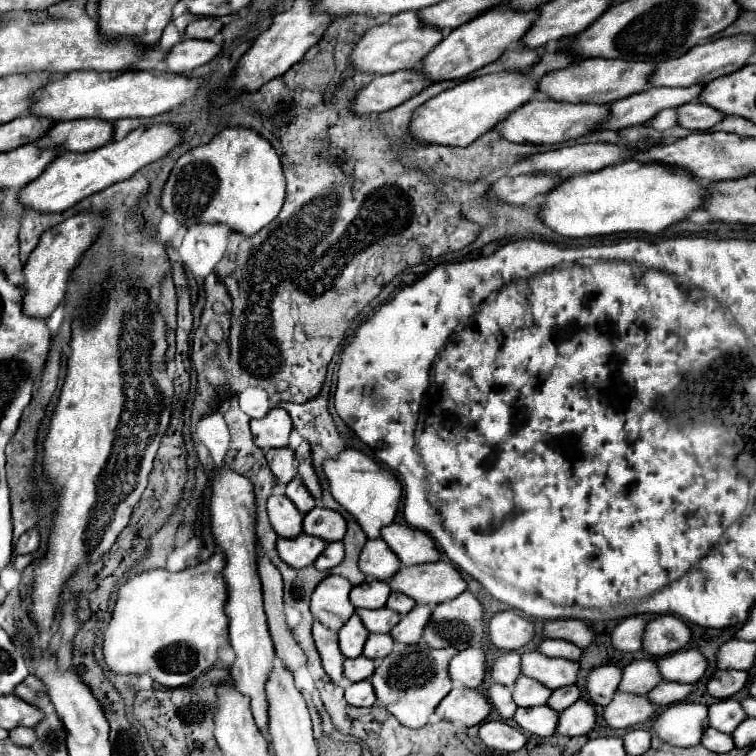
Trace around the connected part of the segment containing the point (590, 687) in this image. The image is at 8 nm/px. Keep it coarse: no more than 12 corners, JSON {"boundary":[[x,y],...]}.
{"boundary":[[595,667],[587,691],[595,705],[607,705],[617,693],[621,669]]}

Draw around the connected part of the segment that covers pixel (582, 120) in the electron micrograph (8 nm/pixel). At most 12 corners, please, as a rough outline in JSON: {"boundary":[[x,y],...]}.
{"boundary":[[533,99],[497,129],[513,143],[557,145],[597,127],[605,105]]}

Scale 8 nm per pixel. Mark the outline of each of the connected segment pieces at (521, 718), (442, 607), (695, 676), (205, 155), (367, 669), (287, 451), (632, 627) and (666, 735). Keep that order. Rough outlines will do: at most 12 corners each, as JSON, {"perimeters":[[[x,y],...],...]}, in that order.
{"perimeters":[[[517,707],[515,723],[539,737],[555,733],[557,711]],[[471,591],[439,603],[423,631],[433,649],[479,647],[483,607]],[[697,649],[657,659],[663,681],[697,683],[707,661]],[[225,127],[181,155],[161,195],[179,223],[253,235],[277,217],[273,145]],[[367,657],[345,659],[343,675],[351,681],[369,679],[375,663]],[[291,447],[267,451],[267,465],[277,485],[295,477]],[[623,619],[611,631],[611,645],[639,651],[645,619]],[[669,705],[651,733],[675,747],[699,745],[707,707]]]}

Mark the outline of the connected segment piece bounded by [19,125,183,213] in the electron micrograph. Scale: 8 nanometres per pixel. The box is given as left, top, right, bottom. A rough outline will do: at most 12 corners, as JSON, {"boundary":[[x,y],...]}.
{"boundary":[[131,131],[87,153],[59,153],[19,191],[39,213],[63,213],[165,157],[183,133]]}

